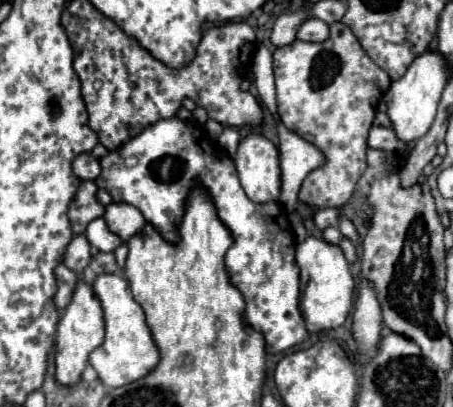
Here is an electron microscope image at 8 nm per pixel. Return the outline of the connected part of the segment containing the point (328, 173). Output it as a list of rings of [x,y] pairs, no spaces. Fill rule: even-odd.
[[[339,21],[331,25],[331,37],[325,43],[293,41],[291,45],[275,49],[273,73],[277,111],[283,125],[325,155],[323,165],[317,167],[323,175],[307,175],[299,191],[299,201],[313,211],[345,205],[367,169],[367,133],[377,103],[391,85],[389,75],[369,59],[353,31]]]

